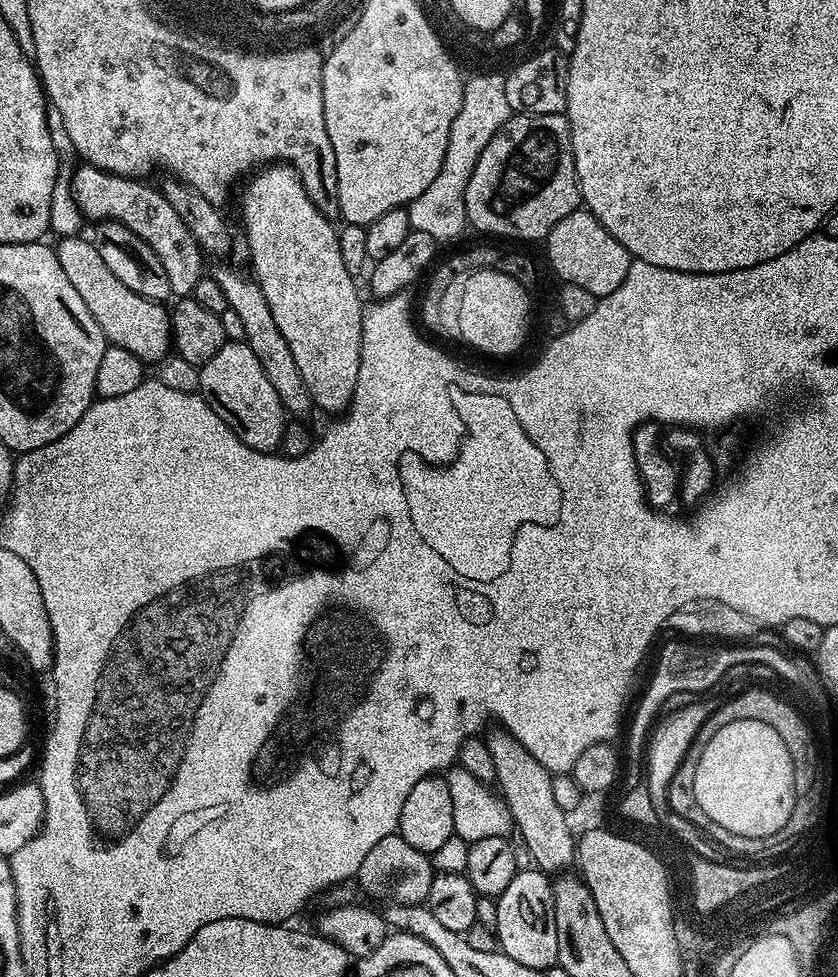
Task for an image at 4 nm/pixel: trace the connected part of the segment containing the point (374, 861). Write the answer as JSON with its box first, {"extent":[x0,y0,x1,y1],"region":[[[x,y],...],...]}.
{"extent":[354,834,434,904],"region":[[[393,834],[382,838],[366,854],[362,866],[358,866],[354,880],[360,883],[360,888],[368,896],[376,900],[384,900],[389,904],[424,904],[430,894],[430,882],[434,875],[434,869],[429,853],[422,850],[414,850],[406,838],[399,834]]]}

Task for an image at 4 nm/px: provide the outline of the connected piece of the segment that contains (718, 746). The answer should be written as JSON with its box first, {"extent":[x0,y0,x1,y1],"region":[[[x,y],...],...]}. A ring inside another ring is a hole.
{"extent":[692,720,798,840],"region":[[[735,720],[722,726],[722,730],[714,733],[700,748],[692,783],[694,798],[705,814],[718,822],[718,826],[730,830],[735,836],[763,840],[772,837],[787,823],[798,801],[797,793],[792,790],[792,769],[788,748],[774,726],[766,726],[757,720]]]}

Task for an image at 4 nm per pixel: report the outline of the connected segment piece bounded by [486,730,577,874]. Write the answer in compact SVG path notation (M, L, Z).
M503 730L495 731L486 736L486 743L493 762L494 774L496 775L494 784L495 787L500 787L500 792L498 791L499 799L503 800L504 805L508 808L515 831L517 833L520 831L520 836L524 839L524 848L532 855L532 860L536 863L533 865L545 874L563 873L567 869L564 867L576 860L577 837L574 832L572 836L572 828L568 825L569 813L564 812L562 806L558 806L558 802L554 799L553 773L540 765L508 732Z

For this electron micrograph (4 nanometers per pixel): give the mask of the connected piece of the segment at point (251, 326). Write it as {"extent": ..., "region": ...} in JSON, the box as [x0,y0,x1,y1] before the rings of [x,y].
{"extent":[210,262,314,418],"region":[[[220,262],[216,269],[211,269],[210,274],[226,293],[228,306],[234,310],[234,314],[240,316],[242,326],[246,329],[243,343],[248,344],[258,357],[258,362],[262,362],[262,371],[270,381],[270,386],[274,386],[285,413],[292,415],[293,412],[296,415],[293,417],[304,418],[304,415],[314,408],[310,390],[306,390],[306,382],[302,382],[302,374],[294,362],[294,354],[290,354],[290,346],[286,343],[286,338],[282,338],[282,330],[278,330],[277,324],[274,323],[274,314],[270,314],[266,294],[262,294],[255,279],[245,269],[244,273],[242,269],[224,263],[228,262]]]}

